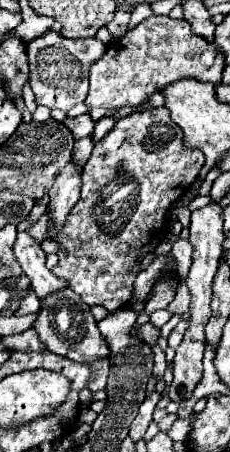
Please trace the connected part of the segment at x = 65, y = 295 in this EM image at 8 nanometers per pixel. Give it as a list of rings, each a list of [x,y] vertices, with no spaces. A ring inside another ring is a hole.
[[[70,288],[60,290],[60,294],[50,294],[44,300],[44,304],[46,306],[38,312],[38,320],[34,322],[34,330],[40,334],[40,340],[48,346],[50,352],[54,352],[58,356],[64,356],[68,360],[74,360],[74,362],[82,362],[82,364],[92,364],[96,360],[102,360],[102,358],[110,356],[110,346],[102,338],[102,334],[98,332],[96,320],[90,314],[90,306],[84,304],[82,298],[76,292],[72,292]],[[60,310],[68,310],[72,314],[72,324],[56,324],[54,322],[56,314]]]

